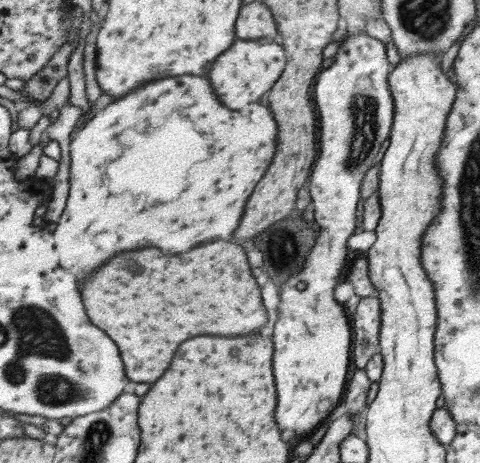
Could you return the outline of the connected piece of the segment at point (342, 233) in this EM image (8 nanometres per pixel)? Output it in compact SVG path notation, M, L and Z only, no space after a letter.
M364 30L343 39L334 62L329 68L322 68L317 74L312 95L316 101L319 114L318 156L313 165L314 173L310 181L310 194L314 203L315 222L320 226L317 241L308 253L303 269L281 286L280 312L274 326L274 378L276 378L276 424L282 432L292 432L294 437L312 436L325 418L342 401L342 392L350 366L350 346L352 334L345 306L334 299L334 289L338 284L342 268L346 266L348 254L347 240L357 232L356 210L361 198L361 184L366 171L378 156L382 144L391 133L394 114L394 98L389 89L388 75L390 62L386 57L386 45L377 38L372 38Z

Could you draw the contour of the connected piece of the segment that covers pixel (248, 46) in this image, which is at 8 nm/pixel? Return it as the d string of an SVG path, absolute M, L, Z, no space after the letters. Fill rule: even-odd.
M262 38L262 40L244 40L238 39L234 46L228 49L228 52L220 54L216 58L216 64L212 64L212 70L208 72L208 78L212 82L214 92L218 94L220 102L228 104L230 108L236 108L240 102L242 106L258 100L270 90L274 83L280 78L285 69L285 52L280 44Z

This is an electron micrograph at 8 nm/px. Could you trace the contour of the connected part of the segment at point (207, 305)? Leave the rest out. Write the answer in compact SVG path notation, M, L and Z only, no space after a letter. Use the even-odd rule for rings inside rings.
M210 242L186 254L166 256L156 248L110 258L81 286L86 312L120 348L132 385L156 382L170 366L178 346L200 334L244 336L266 324L260 288L250 274L242 246Z

